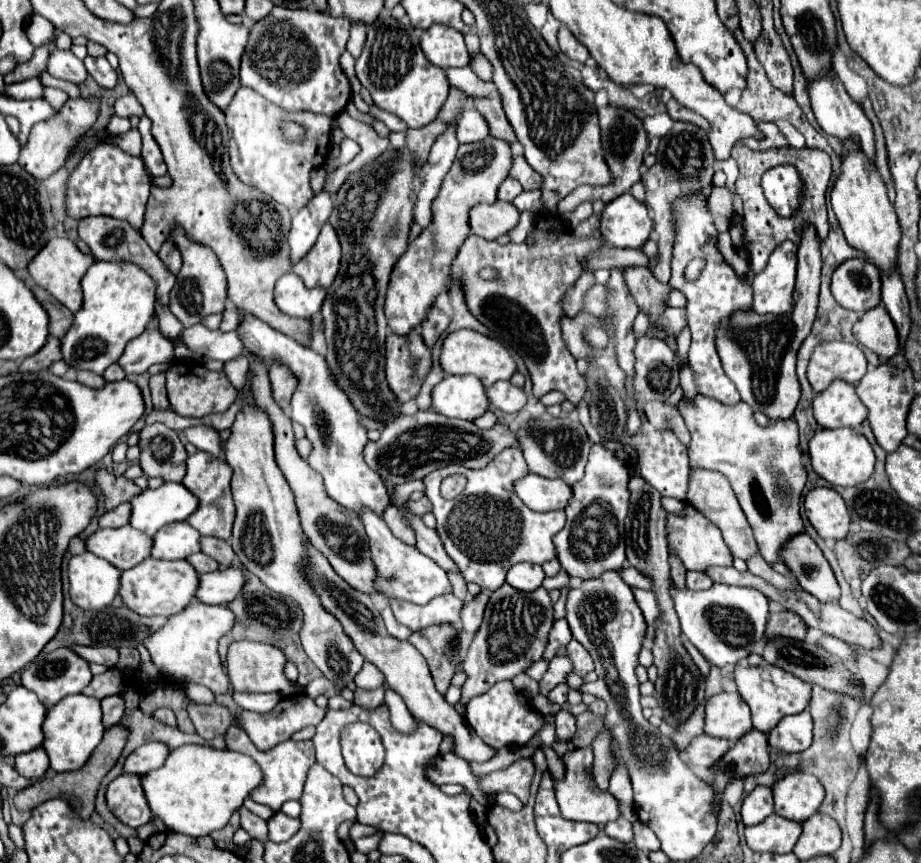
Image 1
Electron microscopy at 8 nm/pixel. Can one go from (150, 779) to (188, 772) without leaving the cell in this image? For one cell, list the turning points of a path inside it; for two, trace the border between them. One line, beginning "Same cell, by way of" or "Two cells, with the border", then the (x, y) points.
Same cell, by way of (168, 778)

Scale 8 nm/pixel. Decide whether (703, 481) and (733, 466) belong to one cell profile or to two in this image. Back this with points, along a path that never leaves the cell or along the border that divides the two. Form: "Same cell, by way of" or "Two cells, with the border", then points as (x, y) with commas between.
Two cells, with the border (691, 469), (703, 468), (707, 471), (716, 471), (724, 475), (735, 492), (736, 498), (746, 515), (746, 520), (748, 520)

